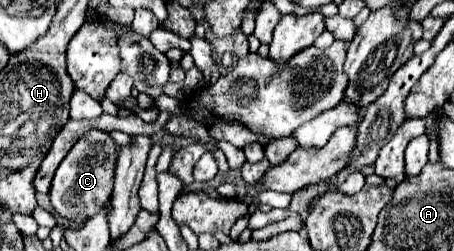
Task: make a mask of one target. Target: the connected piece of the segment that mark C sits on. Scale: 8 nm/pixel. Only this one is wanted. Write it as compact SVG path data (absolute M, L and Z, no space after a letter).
M98 129L86 131L68 151L68 155L64 157L52 179L48 197L56 215L74 221L76 225L84 225L90 217L94 217L100 211L100 207L104 207L112 197L116 159L118 159L118 147L110 137L110 133Z

